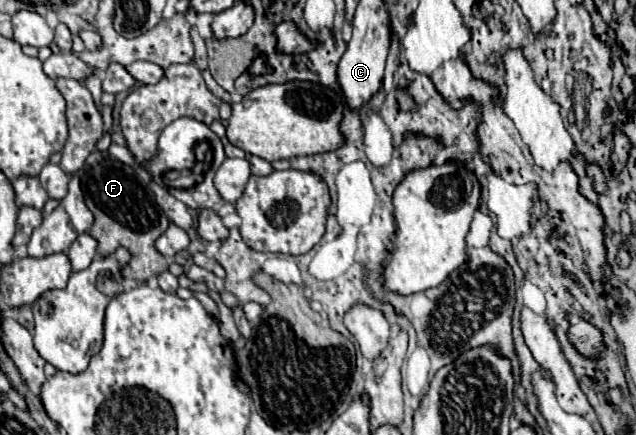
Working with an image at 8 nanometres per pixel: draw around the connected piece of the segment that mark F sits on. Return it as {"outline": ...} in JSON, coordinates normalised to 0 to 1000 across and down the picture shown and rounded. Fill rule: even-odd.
{"outline":[[[162,361],[159,375],[146,379],[131,398],[127,430],[134,471],[149,494],[149,513],[140,536],[153,549],[153,582],[159,591],[171,591],[187,568],[197,568],[206,582],[206,595],[200,609],[193,609],[190,628],[193,637],[215,646],[231,646],[237,632],[263,623],[263,605],[241,559],[263,531],[266,503],[250,480],[250,471],[237,462],[241,444],[231,425],[231,407],[222,393],[190,375],[181,361]]]}

